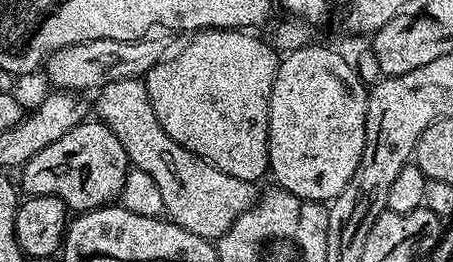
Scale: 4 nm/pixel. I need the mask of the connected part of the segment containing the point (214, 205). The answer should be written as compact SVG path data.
M133 77L120 79L116 83L108 83L100 90L97 97L97 116L114 132L116 139L120 139L131 166L152 175L152 180L156 182L156 188L160 190L160 195L164 199L165 216L175 221L180 227L184 227L184 231L192 231L192 235L200 235L205 241L213 242L223 237L228 227L232 227L232 223L236 223L236 219L240 219L244 211L254 206L260 196L259 186L255 182L236 179L236 175L228 175L220 171L203 157L197 157L192 151L180 147L180 143L176 143L176 139L172 139L168 131L160 127L156 119L156 111L152 111L152 103L148 99L145 80Z

